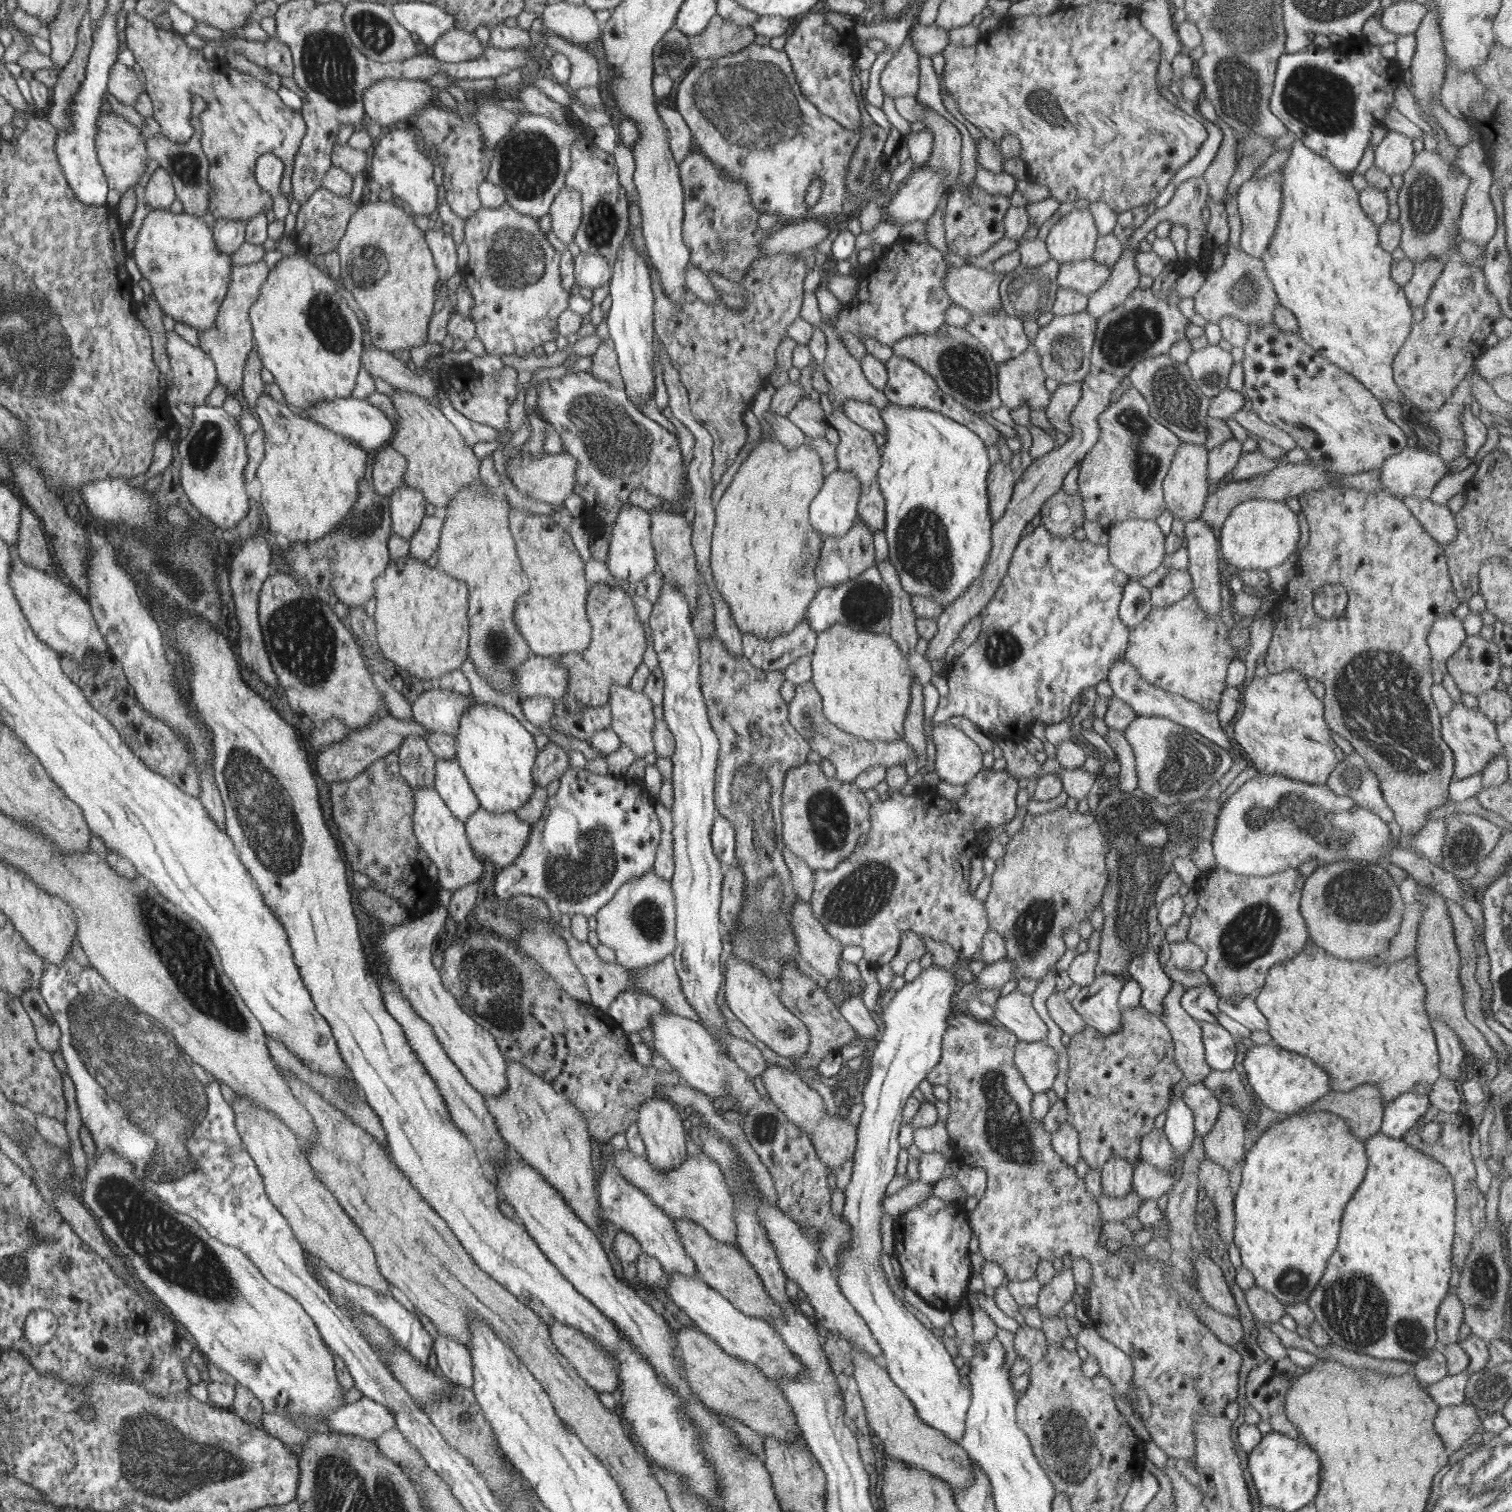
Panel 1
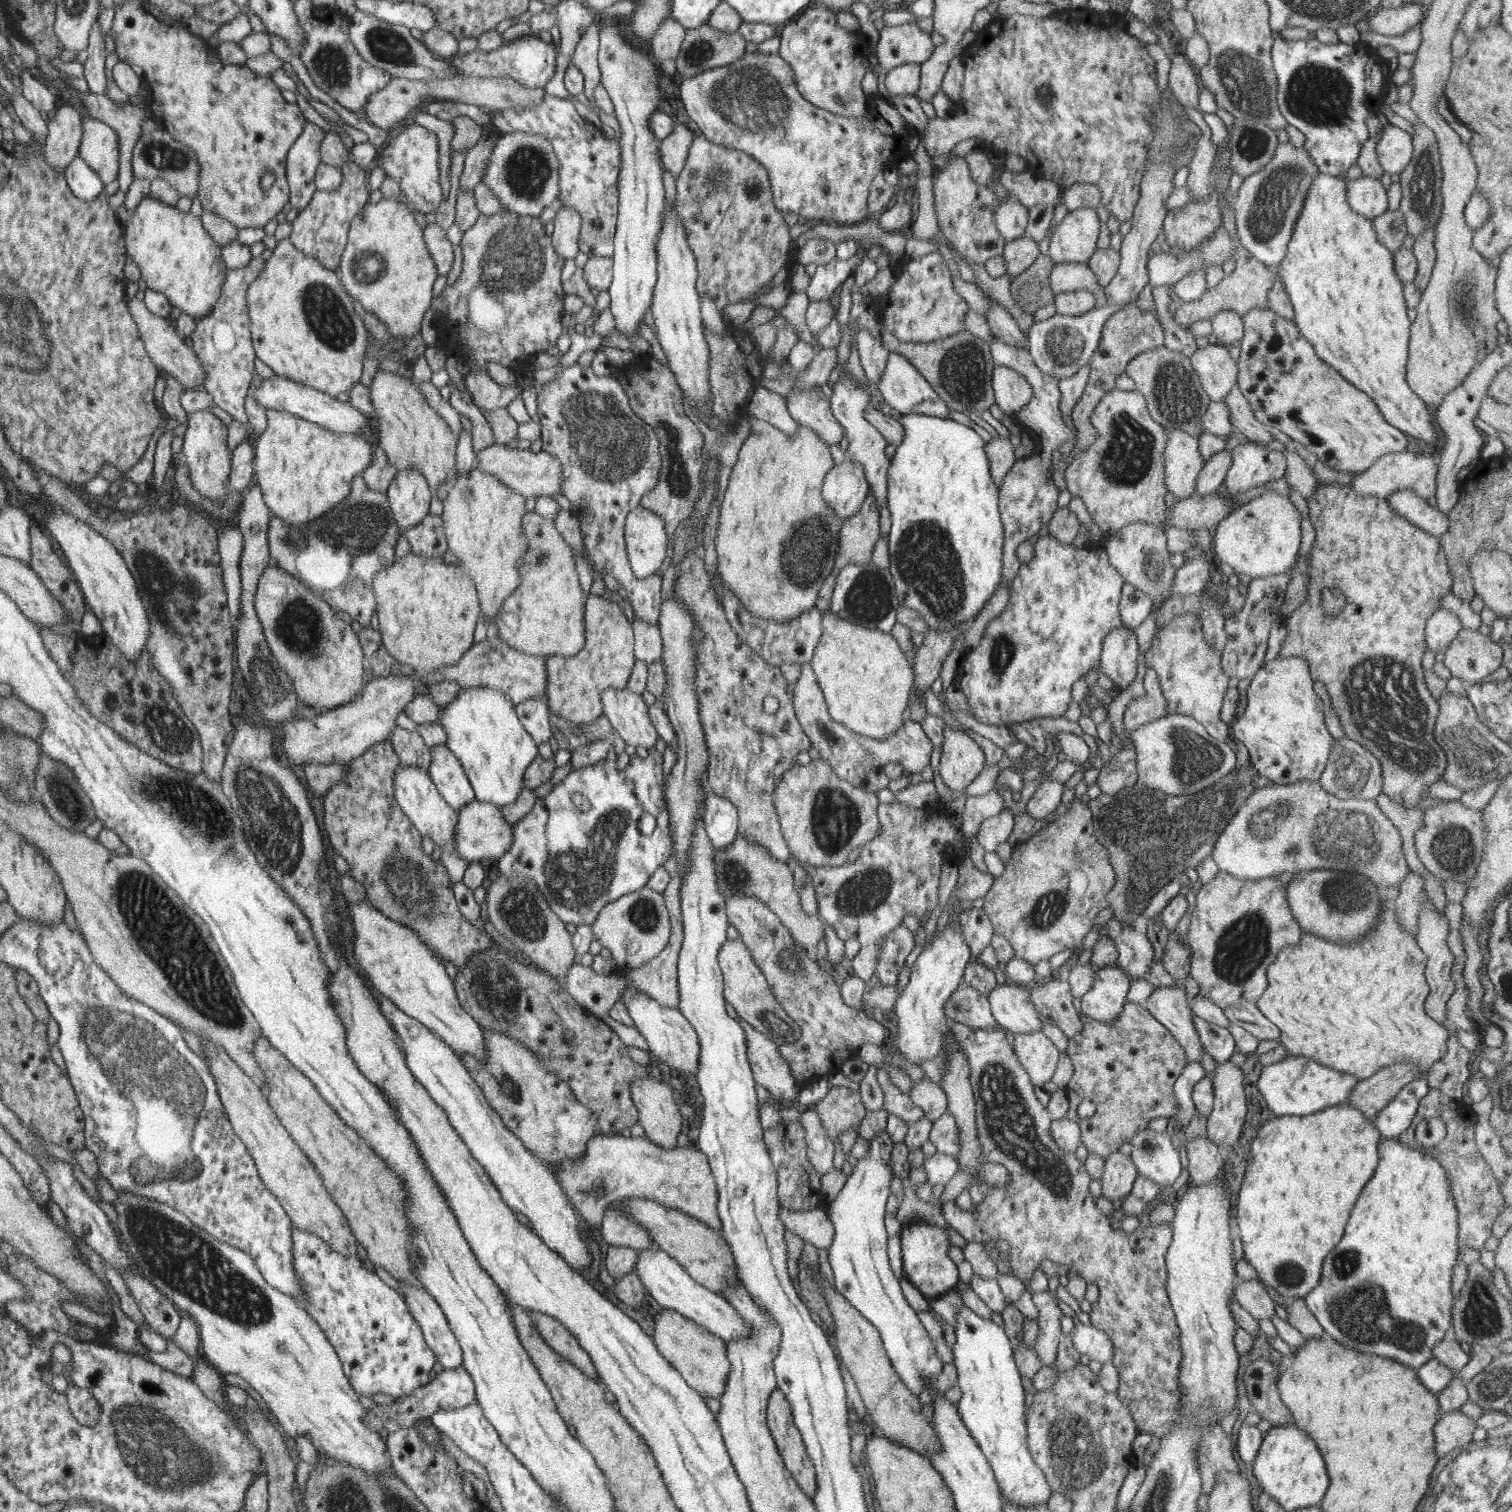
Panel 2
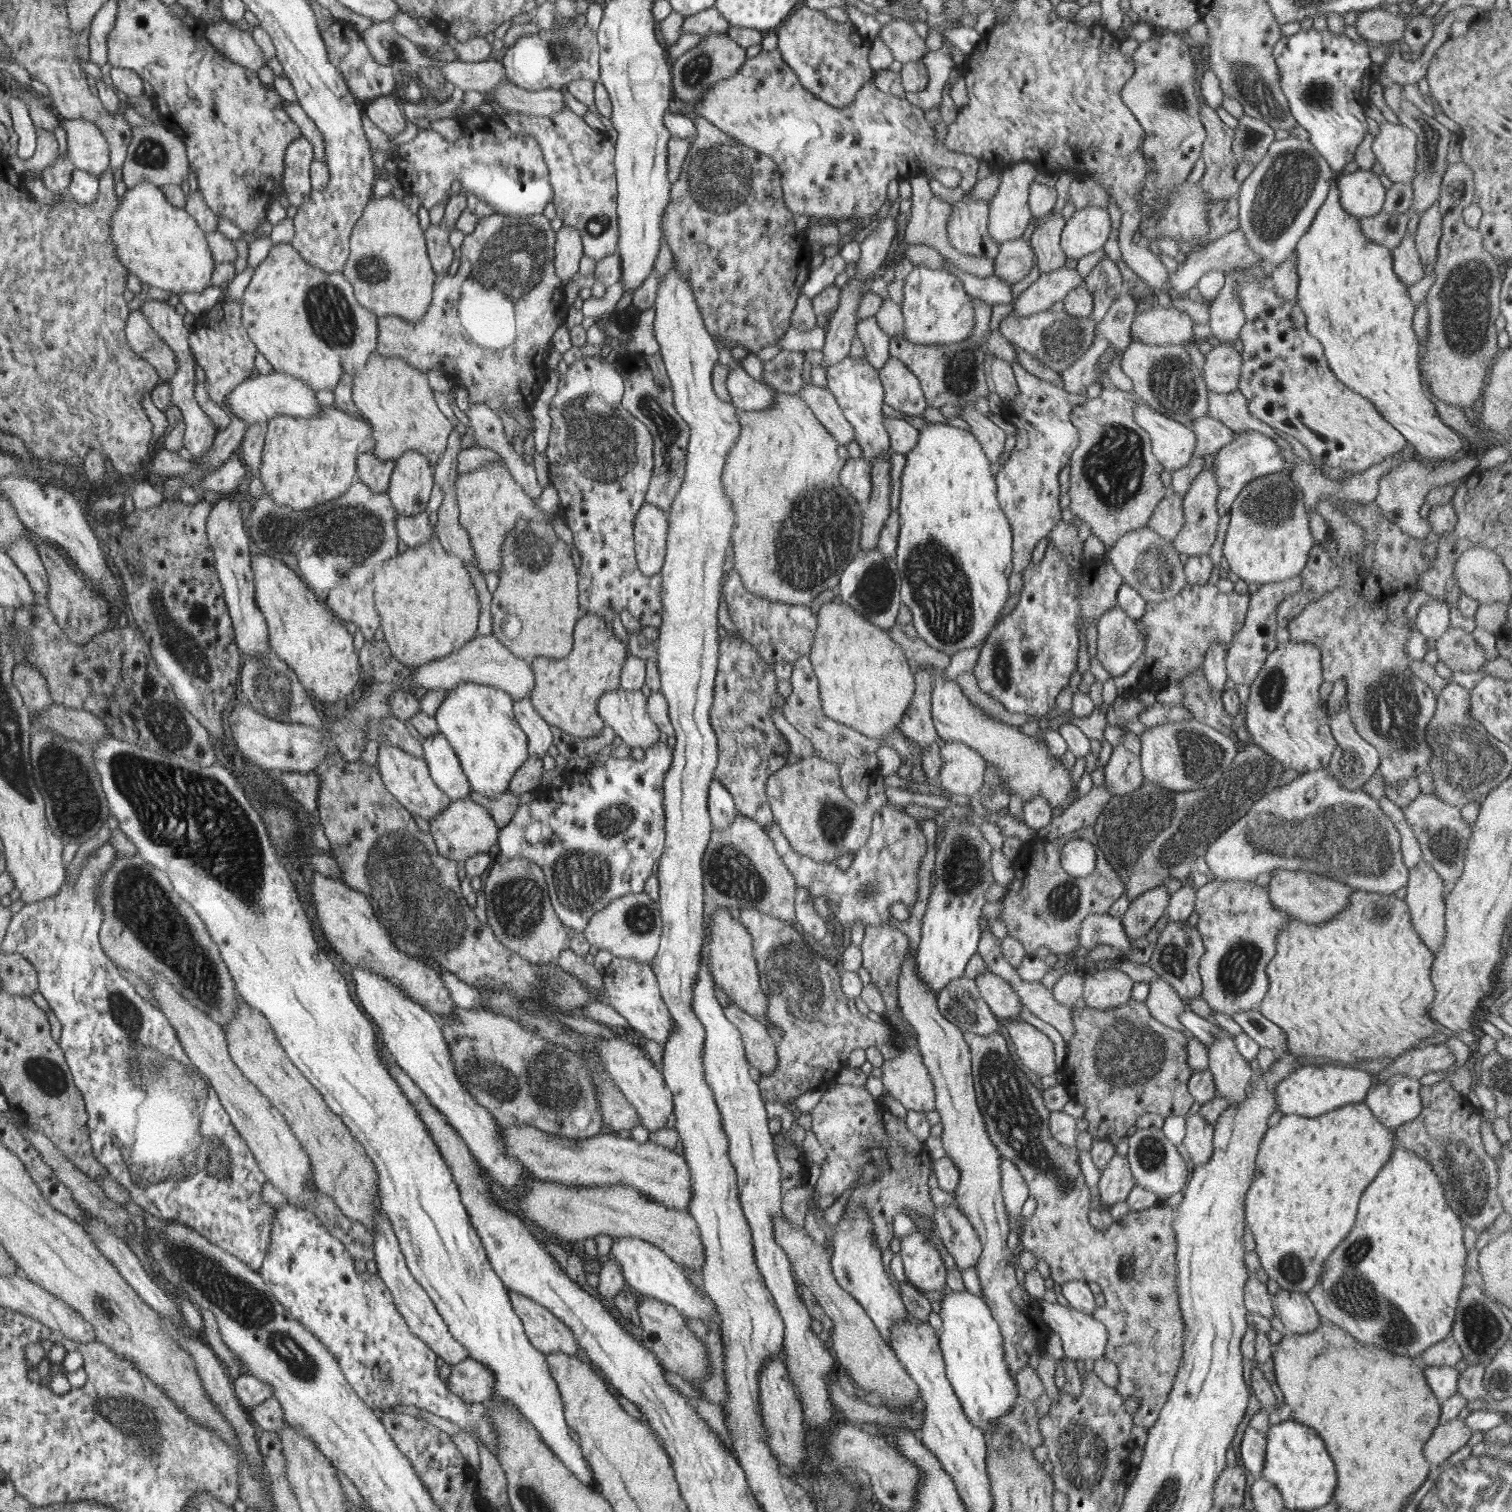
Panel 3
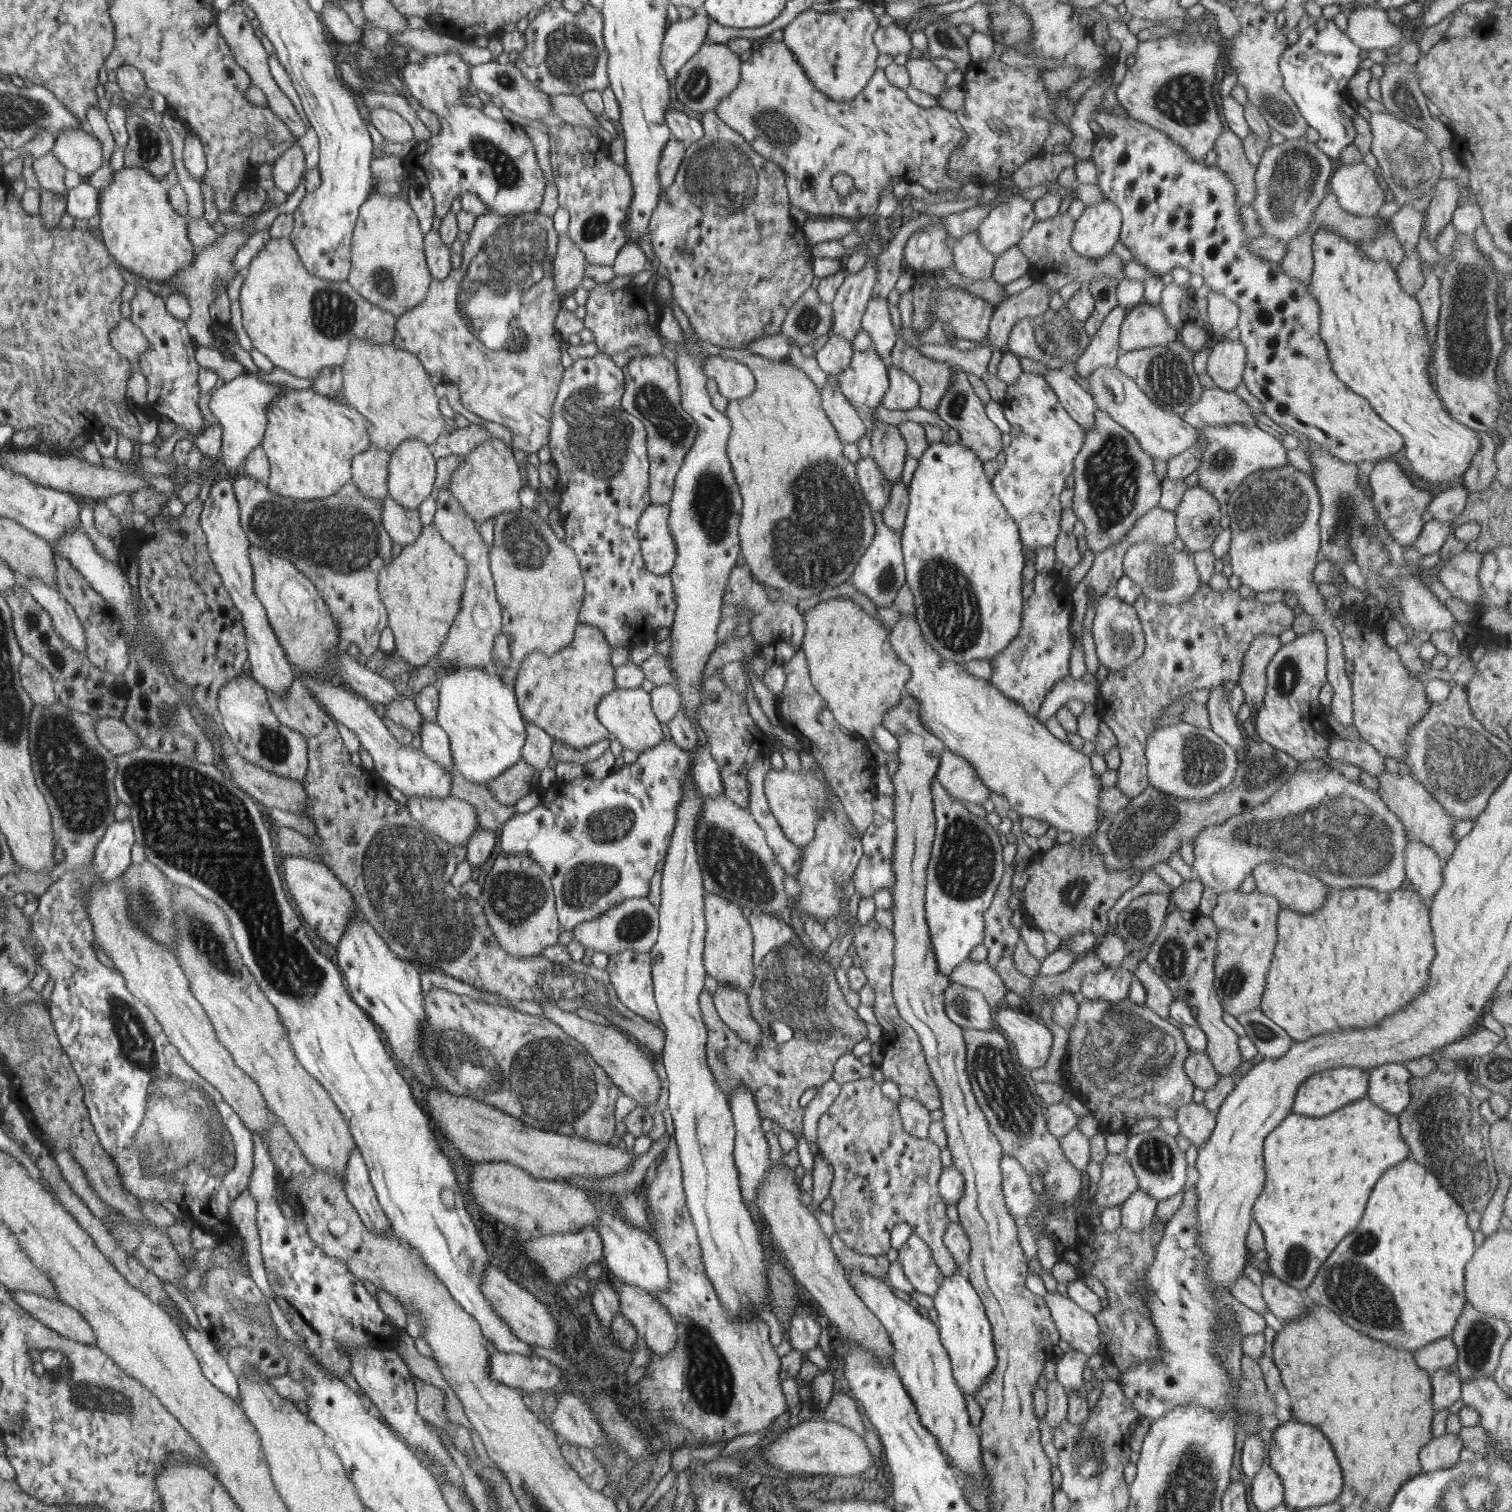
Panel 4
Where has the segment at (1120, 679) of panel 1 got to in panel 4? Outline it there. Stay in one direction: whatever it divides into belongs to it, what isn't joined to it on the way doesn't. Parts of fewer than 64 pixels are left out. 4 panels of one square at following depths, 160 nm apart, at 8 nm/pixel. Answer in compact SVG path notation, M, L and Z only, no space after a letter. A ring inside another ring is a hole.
M1102 593L1094 604L1095 612L1091 625L1095 652L1101 670L1111 672L1125 668L1144 651L1144 634L1134 607L1121 602L1115 596Z

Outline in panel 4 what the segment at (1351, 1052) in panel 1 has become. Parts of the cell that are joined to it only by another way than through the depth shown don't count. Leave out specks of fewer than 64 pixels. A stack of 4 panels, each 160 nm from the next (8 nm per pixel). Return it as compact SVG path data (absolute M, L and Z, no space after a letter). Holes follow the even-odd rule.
M1410 887L1403 890L1393 889L1393 892L1373 892L1370 888L1329 890L1323 904L1311 913L1300 913L1287 907L1280 907L1276 918L1276 943L1273 947L1272 959L1265 973L1265 988L1260 998L1260 1011L1278 1027L1281 1027L1293 1042L1305 1041L1309 1037L1320 1035L1321 1032L1337 1031L1339 1028L1364 1029L1377 1026L1379 1024L1377 1020L1380 1021L1399 1010L1427 984L1430 960L1433 960L1435 954L1428 907L1417 898L1417 893Z

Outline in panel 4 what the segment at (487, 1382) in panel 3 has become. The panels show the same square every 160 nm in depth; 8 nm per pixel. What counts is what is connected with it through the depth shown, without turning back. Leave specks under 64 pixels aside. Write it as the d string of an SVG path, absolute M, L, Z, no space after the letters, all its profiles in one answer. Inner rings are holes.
M494 1352L489 1355L488 1370L495 1380L517 1390L553 1388L564 1382L560 1368L547 1359L517 1353Z

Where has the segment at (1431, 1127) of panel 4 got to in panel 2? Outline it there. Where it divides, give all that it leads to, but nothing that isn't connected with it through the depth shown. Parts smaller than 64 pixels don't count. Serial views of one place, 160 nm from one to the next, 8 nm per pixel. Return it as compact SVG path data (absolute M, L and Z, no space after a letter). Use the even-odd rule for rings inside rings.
M1428 1089L1426 1095L1418 1102L1412 1126L1405 1129L1396 1138L1401 1144L1405 1145L1405 1148L1428 1152L1445 1170L1454 1206L1459 1212L1457 1238L1459 1238L1459 1242L1463 1242L1463 1246L1459 1246L1460 1250L1468 1248L1480 1250L1484 1243L1492 1238L1492 1226L1499 1221L1503 1208L1496 1179L1492 1175L1490 1167L1481 1160L1474 1141L1476 1117L1470 1110L1469 1104L1462 1102L1461 1099L1450 1099L1437 1089ZM1425 1118L1440 1118L1444 1122L1445 1136L1435 1147L1425 1148L1414 1140L1414 1125Z

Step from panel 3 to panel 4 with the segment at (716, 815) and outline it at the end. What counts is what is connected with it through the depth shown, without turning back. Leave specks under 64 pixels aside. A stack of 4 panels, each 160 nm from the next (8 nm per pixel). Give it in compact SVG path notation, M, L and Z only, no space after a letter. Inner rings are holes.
M709 747L699 748L696 755L691 755L693 764L693 781L700 794L708 797L723 795L723 786L715 760L710 756Z

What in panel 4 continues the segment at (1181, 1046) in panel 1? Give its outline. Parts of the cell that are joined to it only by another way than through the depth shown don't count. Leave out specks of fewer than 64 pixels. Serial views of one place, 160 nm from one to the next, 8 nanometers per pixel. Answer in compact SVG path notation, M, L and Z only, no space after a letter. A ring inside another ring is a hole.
M1144 960L1138 961L1133 971L1133 978L1141 984L1145 991L1143 1004L1147 1005L1158 1017L1166 1019L1169 1005L1175 999L1170 989Z

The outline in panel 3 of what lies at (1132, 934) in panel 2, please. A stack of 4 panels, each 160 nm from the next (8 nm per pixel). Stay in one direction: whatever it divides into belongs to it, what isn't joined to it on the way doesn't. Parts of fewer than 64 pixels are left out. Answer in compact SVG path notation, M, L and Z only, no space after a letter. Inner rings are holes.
M1108 913L1089 914L1081 921L1077 946L1080 951L1089 951L1097 945L1109 945L1123 954L1129 948L1128 940L1119 918Z

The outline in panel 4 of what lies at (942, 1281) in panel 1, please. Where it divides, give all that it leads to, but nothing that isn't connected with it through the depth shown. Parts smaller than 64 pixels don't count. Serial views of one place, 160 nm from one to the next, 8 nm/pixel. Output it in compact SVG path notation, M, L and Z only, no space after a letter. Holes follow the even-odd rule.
M911 1233L897 1250L896 1262L915 1291L932 1297L942 1281L942 1274L932 1260L932 1253L925 1242Z

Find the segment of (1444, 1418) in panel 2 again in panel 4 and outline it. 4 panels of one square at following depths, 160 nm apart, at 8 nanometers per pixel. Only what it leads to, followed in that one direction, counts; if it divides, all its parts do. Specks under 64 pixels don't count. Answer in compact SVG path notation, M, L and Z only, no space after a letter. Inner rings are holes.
M1445 1432L1431 1437L1421 1447L1418 1454L1421 1472L1451 1468L1458 1461L1462 1448L1461 1439L1457 1437L1457 1434Z

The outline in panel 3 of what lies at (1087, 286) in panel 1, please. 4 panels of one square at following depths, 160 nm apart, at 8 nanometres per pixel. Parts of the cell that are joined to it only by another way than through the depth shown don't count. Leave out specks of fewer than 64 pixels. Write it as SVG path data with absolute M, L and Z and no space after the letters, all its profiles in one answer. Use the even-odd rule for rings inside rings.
M1065 266L1040 274L1035 282L1017 296L1010 313L1027 317L1047 311L1053 303L1062 301L1073 288L1083 282L1075 269L1071 270Z

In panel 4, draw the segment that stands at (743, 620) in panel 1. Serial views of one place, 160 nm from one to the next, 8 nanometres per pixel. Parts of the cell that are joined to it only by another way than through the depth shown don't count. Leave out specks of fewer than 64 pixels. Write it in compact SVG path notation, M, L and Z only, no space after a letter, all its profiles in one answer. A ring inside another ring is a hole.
M741 352L741 356L743 356L743 362L741 364L747 365L755 377L755 388L751 392L751 395L745 399L728 401L727 410L724 412L724 415L731 421L732 427L731 434L728 435L728 461L731 464L733 476L739 485L741 496L743 497L740 522L741 563L752 574L753 581L760 581L765 588L779 590L787 595L787 599L792 602L804 599L805 597L815 597L820 590L833 589L838 584L841 584L841 582L849 581L857 561L872 541L875 530L874 514L867 507L862 490L858 486L855 465L843 457L841 449L844 444L837 438L837 433L834 431L833 425L822 411L820 389L807 378L807 375L803 374L803 370L799 370L799 368L793 366L787 358L775 361L749 352ZM767 512L773 514L773 516L791 516L791 518L785 518L785 526L781 526L781 530L775 530L777 528L775 524L781 518L767 518L767 516L763 516Z

